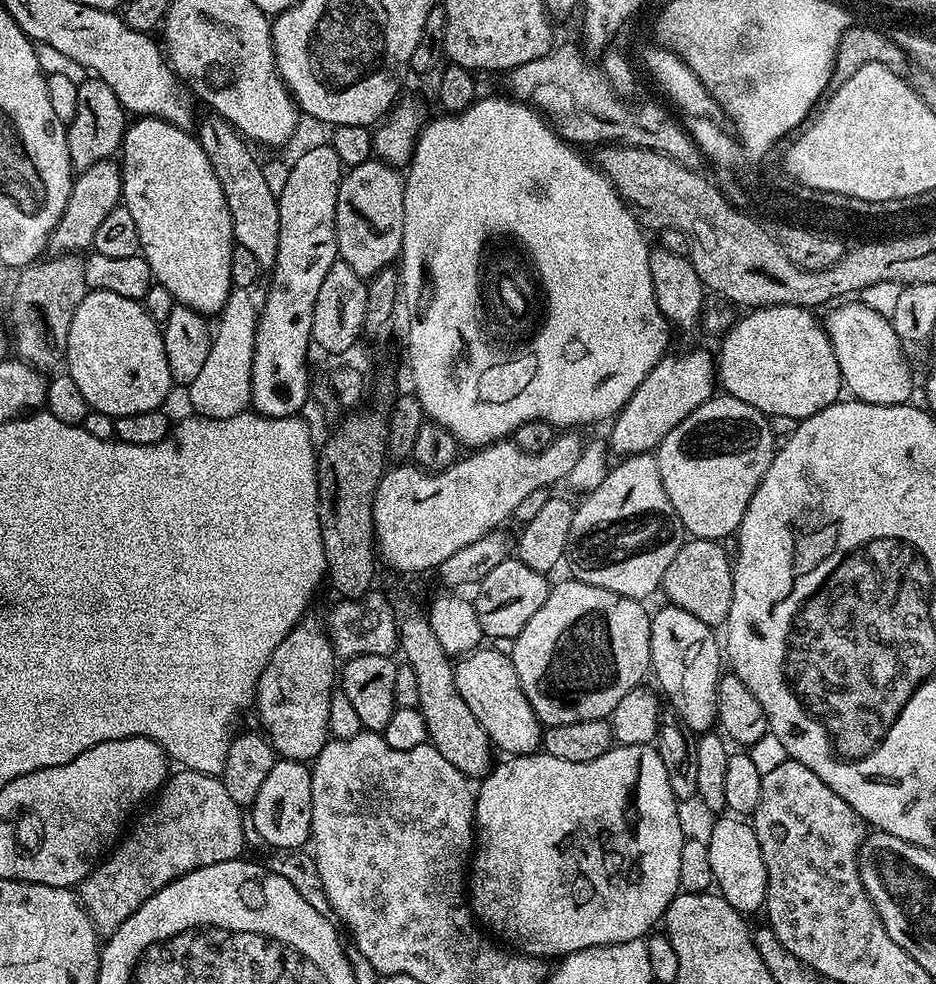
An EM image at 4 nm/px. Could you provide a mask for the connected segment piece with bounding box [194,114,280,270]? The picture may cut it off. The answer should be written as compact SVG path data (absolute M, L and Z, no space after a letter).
M207 115L199 117L194 135L199 140L206 158L210 158L210 166L222 186L222 194L230 210L232 239L254 253L254 258L258 258L261 269L271 270L278 258L278 230L280 229L278 206L280 202L277 189L270 176L260 169L255 154L248 149L249 141L237 132L236 127L220 116Z

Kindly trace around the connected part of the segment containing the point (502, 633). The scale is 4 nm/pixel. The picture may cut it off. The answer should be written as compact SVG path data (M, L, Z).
M509 558L498 562L498 566L494 566L494 570L490 570L490 574L486 574L486 578L482 578L474 588L478 622L485 637L493 636L494 639L505 642L515 640L526 622L530 622L530 618L534 618L534 613L546 602L549 587L550 580L545 573L530 570L530 566L526 566L521 560Z

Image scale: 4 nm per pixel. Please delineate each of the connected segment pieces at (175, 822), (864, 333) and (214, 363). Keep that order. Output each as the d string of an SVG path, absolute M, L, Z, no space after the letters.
M176 771L169 775L164 787L151 801L152 809L136 825L131 825L132 833L130 828L111 849L110 855L101 859L78 886L80 902L101 937L111 936L142 902L158 894L162 886L202 866L239 860L245 855L246 820L240 817L241 805L230 798L223 779L201 772Z
M854 301L836 306L840 308L833 307L830 310L833 311L824 318L825 331L832 341L845 389L849 389L855 399L870 405L909 403L913 399L914 380L910 364L904 356L903 340L894 330L889 317L871 310L863 301Z
M233 288L223 308L218 313L220 321L214 324L214 335L210 354L206 354L206 363L194 382L187 385L188 400L192 403L191 411L198 416L225 420L249 411L252 402L252 367L254 366L254 338L256 337L256 318L258 304L252 301L253 293L246 288Z

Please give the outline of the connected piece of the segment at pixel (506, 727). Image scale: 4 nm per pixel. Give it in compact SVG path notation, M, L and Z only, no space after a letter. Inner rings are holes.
M481 646L467 656L455 661L454 682L462 694L466 706L485 728L486 734L497 749L504 754L526 756L535 752L542 744L542 725L530 702L526 702L526 694L522 694L518 682L518 670L514 670L514 662L507 651L499 652L496 648Z

